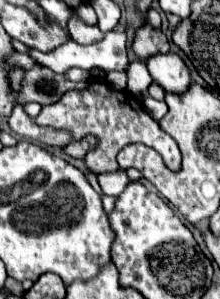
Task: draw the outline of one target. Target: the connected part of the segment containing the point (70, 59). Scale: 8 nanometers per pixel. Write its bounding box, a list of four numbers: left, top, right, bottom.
[29,30,129,72]

